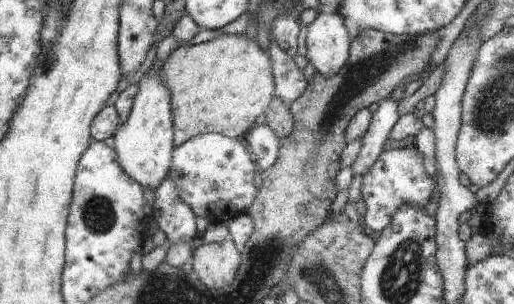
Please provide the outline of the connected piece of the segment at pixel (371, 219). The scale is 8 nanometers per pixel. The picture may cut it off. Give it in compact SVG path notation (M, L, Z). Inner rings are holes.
M415 145L382 151L372 166L369 174L362 178L361 197L366 202L365 222L373 232L382 232L393 220L393 215L400 206L418 206L424 208L432 192L437 188L424 168L424 157Z

